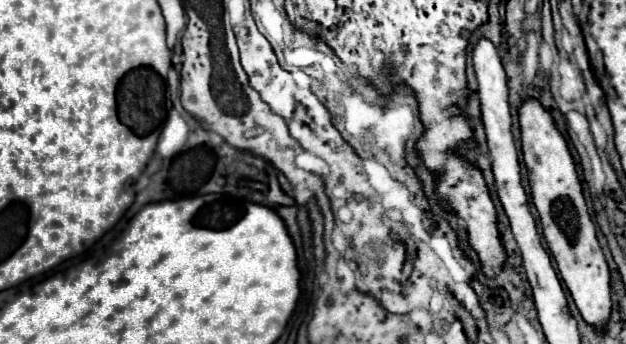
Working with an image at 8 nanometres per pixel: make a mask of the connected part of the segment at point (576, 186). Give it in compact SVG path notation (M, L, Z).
M526 98L518 110L522 132L522 156L528 168L532 200L540 214L542 230L548 240L550 252L558 264L558 272L566 282L582 318L594 328L602 328L610 318L610 272L602 248L596 238L596 226L590 220L582 184L576 174L576 164L560 134L550 110L540 100Z

